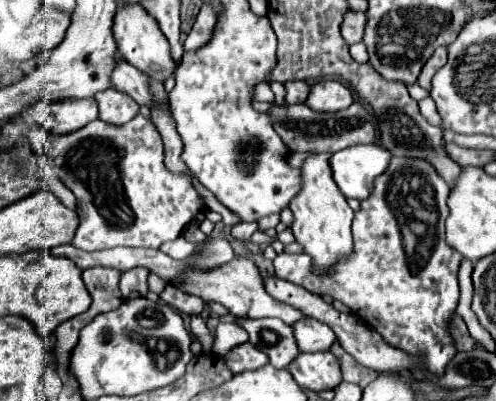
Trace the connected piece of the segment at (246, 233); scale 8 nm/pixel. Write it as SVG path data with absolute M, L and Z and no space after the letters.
M239 223L239 225L231 227L231 235L241 241L249 241L255 231L257 231L257 223Z

